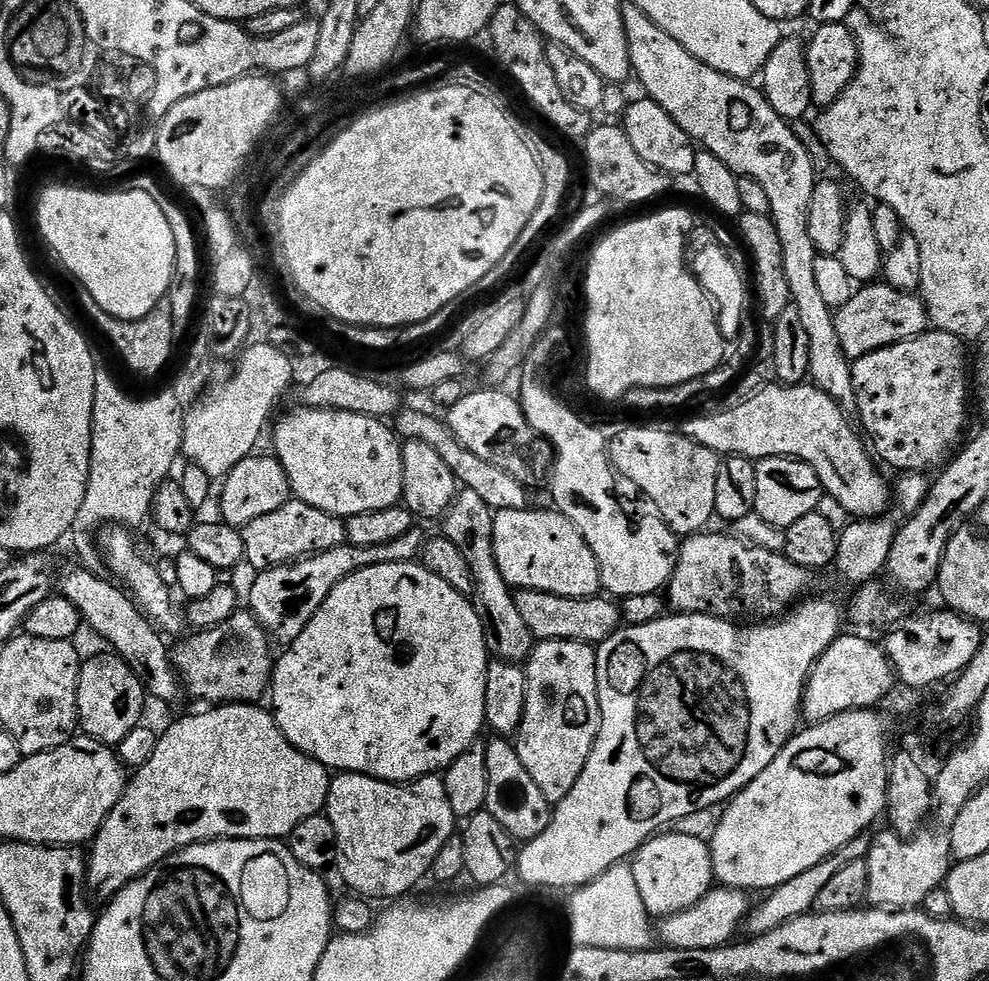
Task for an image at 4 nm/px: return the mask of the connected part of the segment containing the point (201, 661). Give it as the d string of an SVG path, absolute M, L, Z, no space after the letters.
M238 610L226 622L213 628L197 631L196 636L181 642L174 648L174 667L182 681L183 687L196 700L205 700L205 705L219 706L221 704L251 704L263 701L272 682L272 669L274 667L274 652L272 656L273 641L268 631L262 627L252 615L251 611Z

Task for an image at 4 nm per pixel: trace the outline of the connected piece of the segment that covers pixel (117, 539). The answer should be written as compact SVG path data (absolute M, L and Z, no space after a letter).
M110 524L99 533L98 549L104 556L107 571L127 589L140 611L165 633L182 631L186 628L186 616L182 608L172 601L173 589L168 588L166 582L162 582L159 567L155 563L151 564L146 557L140 556L140 548L131 534L133 533L127 527L120 524Z

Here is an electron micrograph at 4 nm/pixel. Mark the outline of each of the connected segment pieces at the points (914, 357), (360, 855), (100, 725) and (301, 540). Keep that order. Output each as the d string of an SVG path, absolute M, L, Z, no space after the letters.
M929 330L921 336L874 350L852 364L852 385L857 409L861 413L864 411L868 416L888 416L888 420L866 421L863 431L875 455L881 461L884 459L890 467L897 468L897 473L931 473L931 468L939 469L953 455L957 445L965 439L964 427L968 424L970 360L968 364L968 352L964 348L967 348L965 341L954 334Z
M341 772L331 777L326 815L330 822L334 822L334 834L338 834L338 873L353 888L349 889L357 897L367 898L372 902L392 902L397 898L407 897L404 895L423 876L427 877L431 873L434 858L438 858L438 850L446 846L446 842L458 828L458 817L454 810L450 810L450 798L446 798L446 786L443 779L436 774L394 784L357 772Z
M119 655L92 656L80 666L78 682L78 724L83 735L94 740L101 740L109 746L118 746L130 730L141 723L140 715L144 712L146 689L143 680L133 672L127 662Z
M295 498L274 510L274 514L262 514L262 518L254 518L254 522L242 530L247 567L256 568L257 573L278 568L281 564L291 564L306 556L316 556L319 552L334 550L345 544L347 539L348 530L341 517L326 514Z

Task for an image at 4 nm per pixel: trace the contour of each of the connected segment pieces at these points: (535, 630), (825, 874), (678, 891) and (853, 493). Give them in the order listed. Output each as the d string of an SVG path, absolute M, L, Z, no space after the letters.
M519 589L515 593L518 614L526 618L530 634L541 640L581 640L583 644L598 646L622 627L622 608L612 598L570 598L542 590Z
M868 834L854 838L850 842L846 842L846 846L842 846L842 850L838 850L833 856L826 858L822 862L818 862L818 866L810 866L810 870L805 870L802 874L798 874L798 878L790 878L790 882L782 882L782 886L771 889L761 899L765 900L757 908L755 905L749 911L746 917L747 935L749 937L761 936L770 930L778 930L778 926L782 926L794 918L809 915L816 907L819 892L834 879L834 874L838 874L838 870L845 868L849 862L867 860L868 851L872 849L873 843L873 837Z
M668 830L647 840L631 857L634 882L638 886L638 894L642 894L642 902L649 916L673 916L694 906L694 902L712 891L712 849L707 839L700 839L699 835Z
M777 382L766 390L754 394L754 398L725 409L725 412L720 412L717 416L696 416L693 420L686 421L684 428L682 427L683 435L697 440L702 446L711 448L717 454L746 456L753 462L771 456L790 456L794 460L806 462L818 474L825 493L838 498L839 505L844 506L852 518L875 518L889 511L888 508L894 500L894 492L890 484L884 481L883 474L876 469L877 461L865 437L852 429L852 424L848 421L851 419L844 409L822 389L808 382L789 385Z

